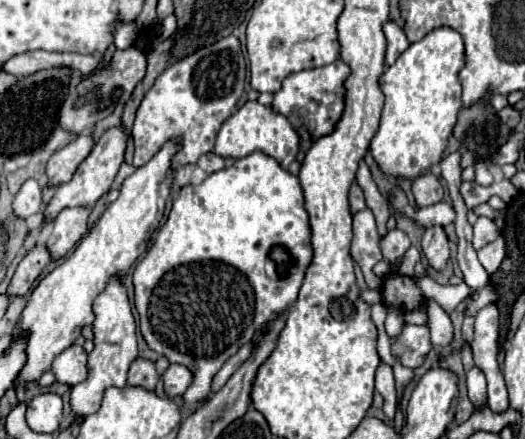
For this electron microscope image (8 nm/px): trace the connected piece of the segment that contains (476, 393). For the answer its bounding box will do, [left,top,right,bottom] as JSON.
[466,366,486,406]

